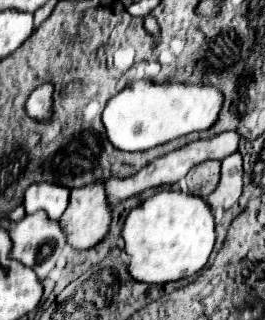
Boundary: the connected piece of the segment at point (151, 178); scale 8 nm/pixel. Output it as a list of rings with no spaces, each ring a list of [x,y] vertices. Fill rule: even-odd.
[[[233,130],[233,132],[221,132],[221,134],[213,136],[213,138],[189,142],[189,144],[185,144],[183,148],[169,152],[167,156],[155,158],[151,164],[147,164],[145,168],[141,168],[137,174],[129,176],[129,178],[109,178],[109,180],[105,180],[107,194],[109,194],[109,202],[115,204],[115,202],[125,200],[125,198],[129,198],[129,196],[141,194],[143,190],[157,188],[157,186],[165,186],[165,184],[175,184],[175,182],[179,182],[181,178],[185,178],[185,174],[187,174],[193,166],[197,166],[197,164],[201,164],[201,162],[205,162],[205,160],[223,160],[225,156],[237,152],[239,140],[241,140],[241,136],[239,136],[239,132],[235,132],[235,130]]]

